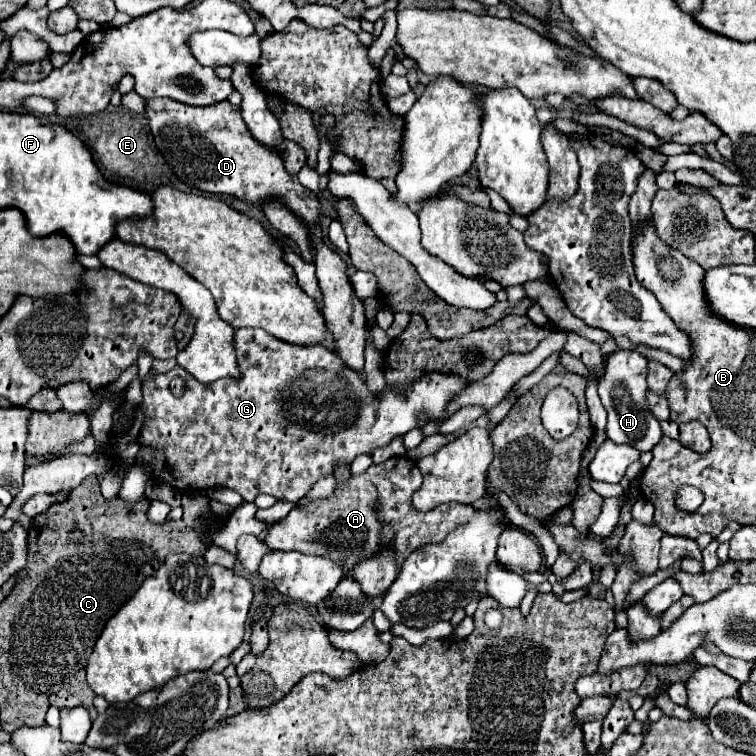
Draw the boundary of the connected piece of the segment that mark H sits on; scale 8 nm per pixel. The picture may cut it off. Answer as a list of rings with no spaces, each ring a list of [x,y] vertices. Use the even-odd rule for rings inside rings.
[[[618,350],[618,352],[614,352],[614,356],[608,358],[606,372],[598,382],[600,400],[608,412],[606,436],[616,444],[630,444],[630,446],[638,448],[640,452],[652,450],[654,444],[658,444],[658,440],[662,438],[660,422],[648,410],[648,402],[646,402],[646,392],[648,392],[646,364],[648,364],[648,360],[640,352]]]

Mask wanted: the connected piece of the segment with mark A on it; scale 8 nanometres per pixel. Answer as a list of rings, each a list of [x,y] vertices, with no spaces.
[[[406,456],[390,458],[382,464],[372,464],[366,472],[350,478],[346,482],[336,484],[336,490],[328,498],[320,498],[310,502],[302,508],[292,508],[288,516],[274,522],[268,528],[268,534],[264,538],[266,546],[270,550],[282,550],[282,552],[302,552],[302,554],[316,554],[316,556],[328,556],[330,560],[342,564],[346,570],[352,570],[358,562],[364,558],[374,556],[382,544],[380,544],[380,524],[376,514],[380,514],[388,524],[394,526],[394,554],[398,566],[410,556],[410,552],[418,550],[420,546],[428,542],[442,542],[450,530],[466,524],[474,516],[474,508],[458,502],[442,504],[430,512],[414,510],[412,506],[412,494],[420,488],[422,476],[414,460]]]

